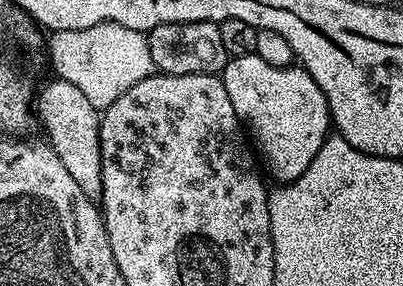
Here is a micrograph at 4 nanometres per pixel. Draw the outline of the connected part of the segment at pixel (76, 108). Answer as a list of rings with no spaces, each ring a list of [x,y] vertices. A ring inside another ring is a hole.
[[[50,78],[50,83],[45,88],[38,90],[35,95],[35,119],[45,130],[44,138],[47,140],[53,152],[63,161],[67,173],[87,193],[87,197],[97,201],[101,197],[103,185],[103,161],[101,160],[101,146],[99,145],[99,129],[101,128],[101,111],[91,101],[87,101],[86,95],[71,81]]]

